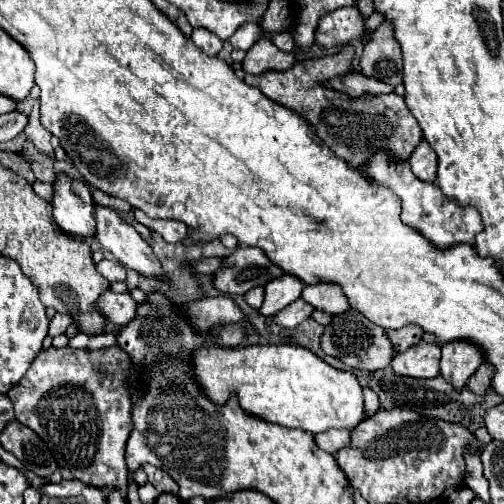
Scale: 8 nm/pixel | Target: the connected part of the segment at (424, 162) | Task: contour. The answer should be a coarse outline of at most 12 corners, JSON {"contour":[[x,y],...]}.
{"contour":[[422,140],[410,168],[424,182],[436,180],[436,152]]}

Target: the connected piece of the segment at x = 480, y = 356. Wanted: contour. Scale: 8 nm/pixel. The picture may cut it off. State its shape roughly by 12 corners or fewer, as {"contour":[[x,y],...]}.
{"contour":[[468,340],[442,346],[440,374],[462,388],[484,362]]}

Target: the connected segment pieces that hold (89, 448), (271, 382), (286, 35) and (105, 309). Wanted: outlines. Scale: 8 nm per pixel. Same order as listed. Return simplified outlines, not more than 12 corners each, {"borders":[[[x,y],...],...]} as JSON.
{"borders":[[[46,348],[8,392],[58,466],[126,488],[130,356]],[[302,346],[200,348],[214,404],[312,434],[370,416],[358,378]],[[278,32],[272,42],[284,50],[294,50],[294,38],[290,32]],[[106,290],[96,312],[110,324],[122,326],[136,314],[130,294]]]}

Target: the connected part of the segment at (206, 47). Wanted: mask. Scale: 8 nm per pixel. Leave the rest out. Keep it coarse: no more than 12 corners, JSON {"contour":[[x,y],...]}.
{"contour":[[194,28],[192,42],[208,56],[216,56],[222,40],[204,28]]}

